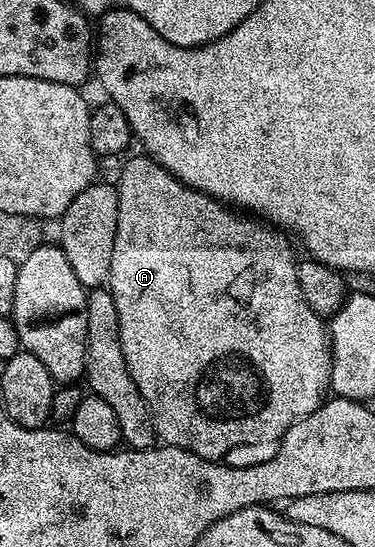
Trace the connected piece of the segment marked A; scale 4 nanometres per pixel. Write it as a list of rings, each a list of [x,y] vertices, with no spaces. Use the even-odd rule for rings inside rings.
[[[138,154],[132,160],[123,164],[117,179],[117,238],[113,238],[113,266],[111,267],[111,278],[109,289],[117,306],[117,319],[120,323],[121,351],[125,356],[125,363],[137,390],[141,392],[141,398],[147,403],[151,413],[152,424],[155,427],[155,435],[168,448],[180,448],[196,452],[202,460],[218,461],[226,452],[234,448],[247,448],[250,444],[271,444],[282,441],[283,435],[294,426],[298,420],[304,420],[313,410],[317,410],[328,395],[331,386],[331,342],[328,329],[325,327],[324,317],[313,314],[309,310],[309,302],[301,294],[301,286],[297,286],[297,255],[291,249],[288,233],[280,230],[276,225],[263,218],[256,218],[251,214],[244,214],[234,207],[228,206],[224,201],[216,200],[213,196],[207,196],[198,192],[196,188],[190,188],[182,184],[177,177],[165,166],[161,166],[150,156]],[[159,318],[169,320],[183,320],[183,370],[175,370],[173,380],[163,380],[163,370],[159,370],[159,362],[163,364],[163,356],[143,356],[143,362],[137,364],[135,352],[171,352],[173,340],[179,338],[179,328],[159,330]]]

